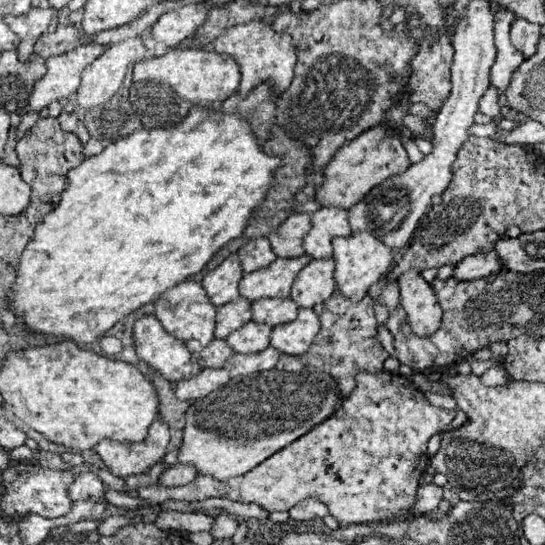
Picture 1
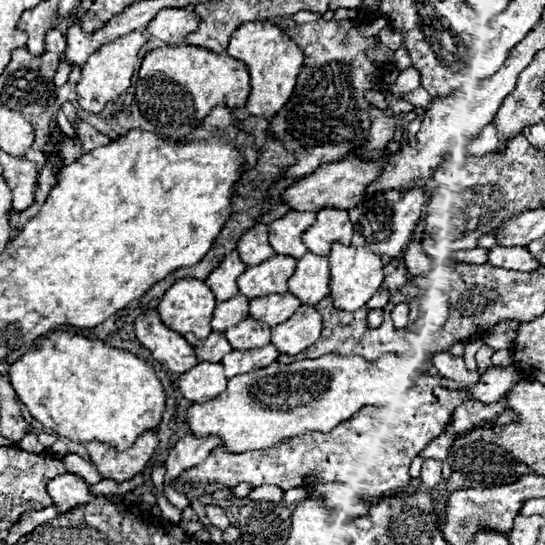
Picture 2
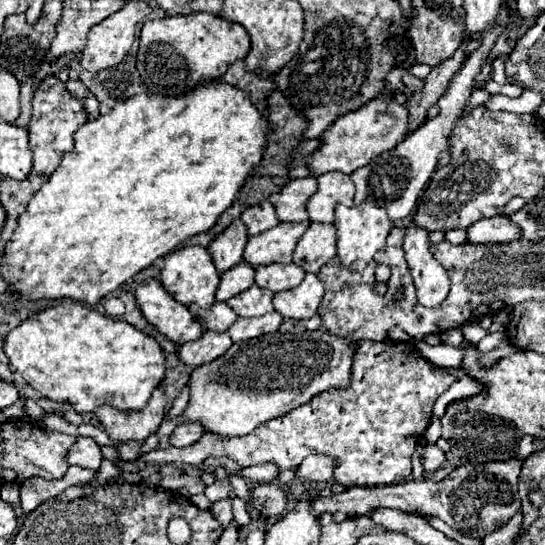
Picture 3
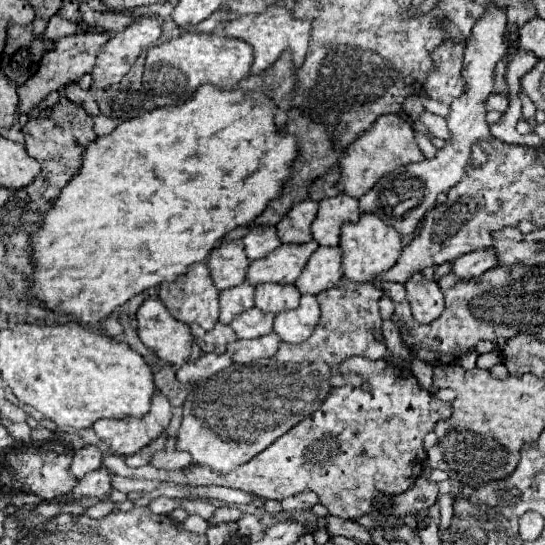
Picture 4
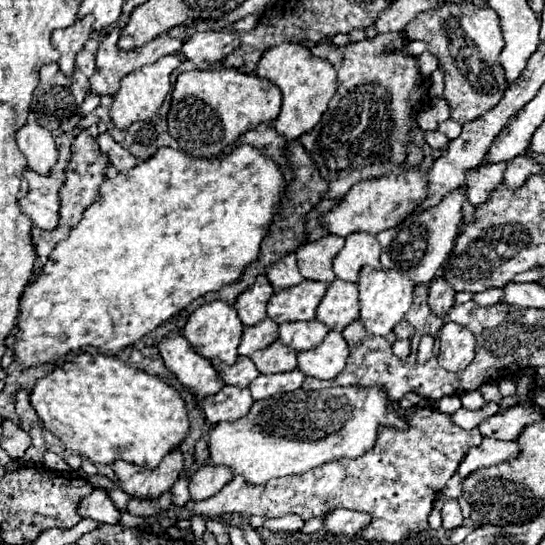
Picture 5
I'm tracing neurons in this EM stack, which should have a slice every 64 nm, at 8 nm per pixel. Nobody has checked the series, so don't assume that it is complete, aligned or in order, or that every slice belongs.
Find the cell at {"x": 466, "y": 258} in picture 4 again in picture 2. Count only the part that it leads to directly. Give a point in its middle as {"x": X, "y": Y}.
{"x": 514, "y": 259}

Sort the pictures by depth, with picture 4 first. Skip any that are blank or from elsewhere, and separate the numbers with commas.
4, 1, 3, 5, 2

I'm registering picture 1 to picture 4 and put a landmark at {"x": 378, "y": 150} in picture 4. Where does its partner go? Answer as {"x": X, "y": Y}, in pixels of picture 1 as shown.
{"x": 369, "y": 158}

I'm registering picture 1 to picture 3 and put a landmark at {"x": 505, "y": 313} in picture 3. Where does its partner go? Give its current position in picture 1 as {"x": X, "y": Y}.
{"x": 501, "y": 347}

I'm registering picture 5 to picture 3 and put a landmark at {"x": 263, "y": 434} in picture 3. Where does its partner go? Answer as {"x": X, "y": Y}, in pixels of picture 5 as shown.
{"x": 281, "y": 490}

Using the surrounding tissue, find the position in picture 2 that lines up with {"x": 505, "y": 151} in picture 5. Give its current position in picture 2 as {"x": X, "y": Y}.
{"x": 476, "y": 112}

